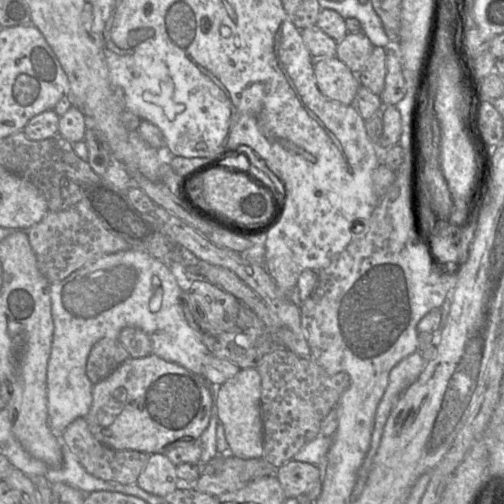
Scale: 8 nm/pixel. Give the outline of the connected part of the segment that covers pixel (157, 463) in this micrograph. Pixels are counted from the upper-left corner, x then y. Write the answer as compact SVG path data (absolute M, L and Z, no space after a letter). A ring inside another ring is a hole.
M150 454L136 484L147 493L167 498L182 482L176 475L176 466L165 454Z

